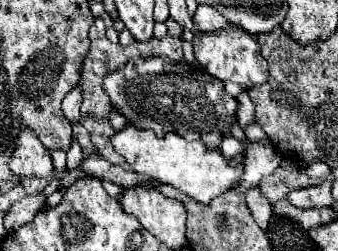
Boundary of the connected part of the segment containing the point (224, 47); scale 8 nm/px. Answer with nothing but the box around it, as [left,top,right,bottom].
[193,25,269,89]

